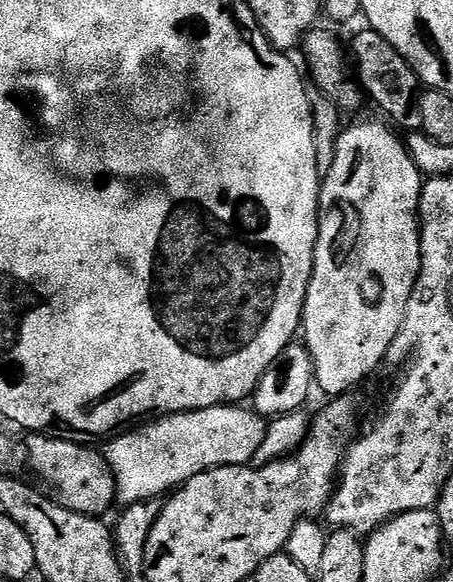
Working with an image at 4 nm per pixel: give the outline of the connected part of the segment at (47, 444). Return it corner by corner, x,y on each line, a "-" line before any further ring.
32,432
27,435
26,458
40,469
43,485
64,505
79,514
104,516
116,502
116,481
110,464
99,449
79,446
64,438
48,438
47,433

